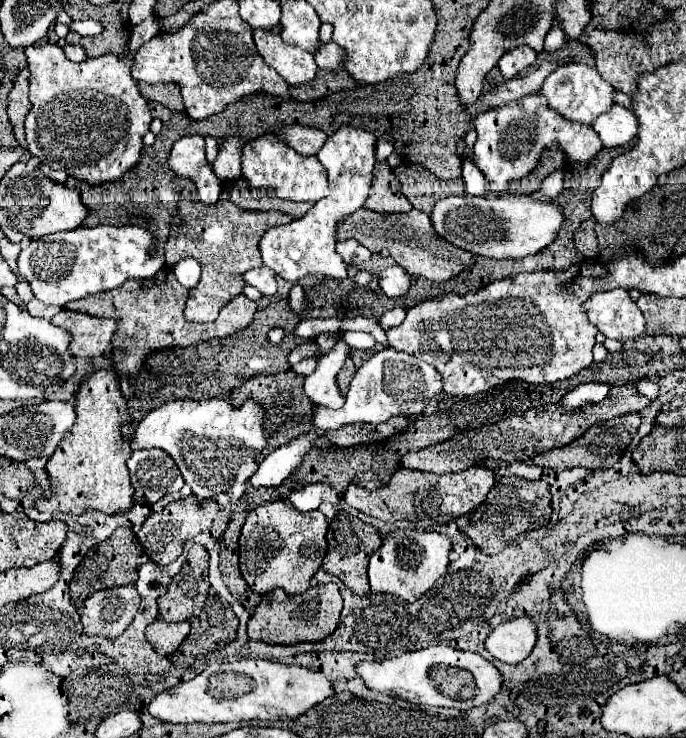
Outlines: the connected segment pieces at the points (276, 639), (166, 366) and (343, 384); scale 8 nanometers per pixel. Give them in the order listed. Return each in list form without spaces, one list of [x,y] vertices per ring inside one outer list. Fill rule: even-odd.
[[[337,583],[313,585],[309,591],[299,595],[287,595],[283,589],[275,589],[263,595],[261,603],[255,607],[247,623],[249,639],[259,639],[263,643],[301,643],[301,641],[321,641],[331,635],[337,627],[339,613],[343,607],[343,599],[339,595]]]
[[[273,299],[267,307],[259,309],[255,313],[255,319],[249,327],[243,331],[237,331],[233,337],[225,339],[213,339],[197,343],[195,347],[179,347],[179,349],[167,349],[155,353],[143,367],[143,373],[135,381],[135,395],[127,399],[129,413],[133,421],[139,421],[147,415],[147,411],[153,411],[169,401],[177,399],[209,399],[227,395],[239,385],[243,385],[253,375],[271,375],[279,371],[287,371],[287,357],[289,353],[303,343],[303,339],[295,337],[295,327],[299,325],[301,317],[295,315],[287,299]],[[273,327],[285,329],[285,341],[279,345],[269,343],[267,331]]]
[[[351,363],[351,367],[343,367],[343,369],[339,371],[339,375],[337,375],[337,385],[339,385],[339,389],[343,391],[343,395],[349,391],[349,381],[351,381],[353,375],[355,375],[353,363]]]

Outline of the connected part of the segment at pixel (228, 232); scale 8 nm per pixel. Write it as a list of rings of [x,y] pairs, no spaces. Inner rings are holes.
[[[179,201],[179,209],[173,217],[171,223],[171,235],[167,241],[167,253],[165,261],[167,265],[177,263],[183,257],[193,257],[201,263],[203,267],[203,277],[195,289],[189,291],[189,301],[185,307],[185,319],[187,321],[213,321],[219,309],[235,295],[241,293],[243,289],[243,279],[241,273],[261,267],[259,259],[259,239],[267,227],[283,225],[293,221],[291,217],[279,213],[279,211],[269,211],[269,213],[259,213],[259,211],[239,211],[233,203],[219,201],[215,205],[205,205],[199,201]]]

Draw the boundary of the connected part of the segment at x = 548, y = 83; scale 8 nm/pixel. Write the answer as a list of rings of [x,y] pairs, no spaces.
[[[581,63],[561,65],[545,79],[539,93],[547,99],[547,105],[559,111],[559,115],[563,115],[567,121],[577,121],[585,125],[593,125],[593,121],[601,113],[609,111],[615,105],[615,87],[611,83],[605,83],[595,65],[581,65]]]

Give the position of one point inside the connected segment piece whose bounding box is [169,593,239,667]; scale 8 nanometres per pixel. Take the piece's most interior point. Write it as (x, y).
(217, 625)

